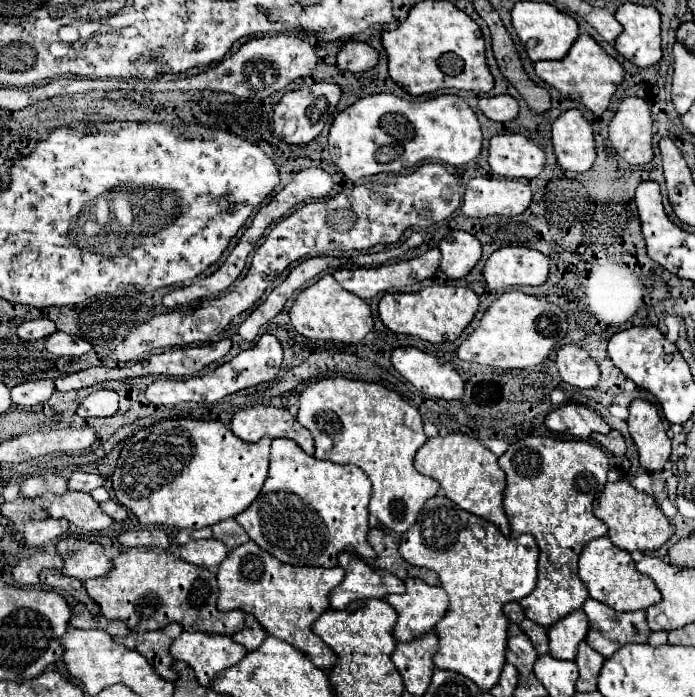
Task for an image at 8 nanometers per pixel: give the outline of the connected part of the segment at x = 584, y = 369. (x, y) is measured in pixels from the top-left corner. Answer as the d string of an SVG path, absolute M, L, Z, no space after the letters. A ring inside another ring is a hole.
M564 345L556 351L556 367L560 377L580 389L598 385L600 371L592 357L580 345Z

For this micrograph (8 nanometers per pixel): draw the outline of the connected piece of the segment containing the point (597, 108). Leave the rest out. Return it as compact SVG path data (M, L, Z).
M580 35L570 47L568 55L560 61L538 61L534 65L534 71L544 83L552 85L562 97L582 103L596 117L600 117L608 109L608 103L616 87L624 79L622 65L616 59L612 59L590 35Z

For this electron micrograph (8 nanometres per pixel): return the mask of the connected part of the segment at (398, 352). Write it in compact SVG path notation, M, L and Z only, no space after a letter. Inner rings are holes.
M398 347L392 351L392 365L418 391L438 399L460 399L464 381L450 363L428 355L416 347Z

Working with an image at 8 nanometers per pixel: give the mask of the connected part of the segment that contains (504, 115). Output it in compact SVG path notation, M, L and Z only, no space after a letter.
M494 95L494 97L482 97L478 101L478 109L492 121L512 121L518 115L518 103L510 95Z

